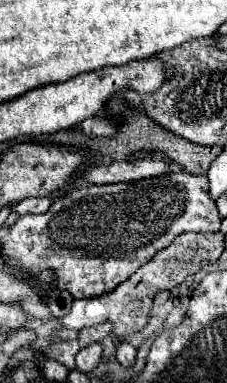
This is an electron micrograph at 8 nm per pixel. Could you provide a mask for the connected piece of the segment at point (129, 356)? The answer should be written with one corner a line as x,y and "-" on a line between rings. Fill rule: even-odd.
122,341
116,345
116,359
124,365
124,367
130,367
136,359
136,347
132,347
128,341

